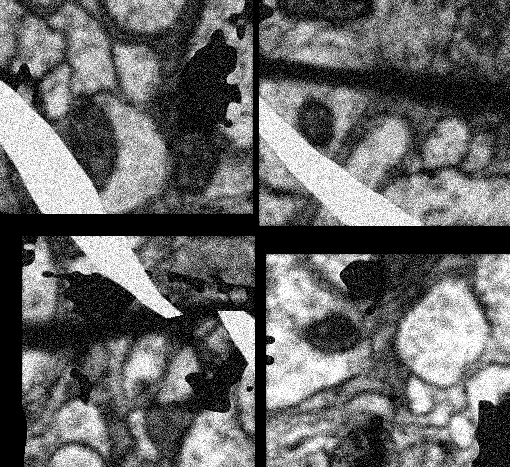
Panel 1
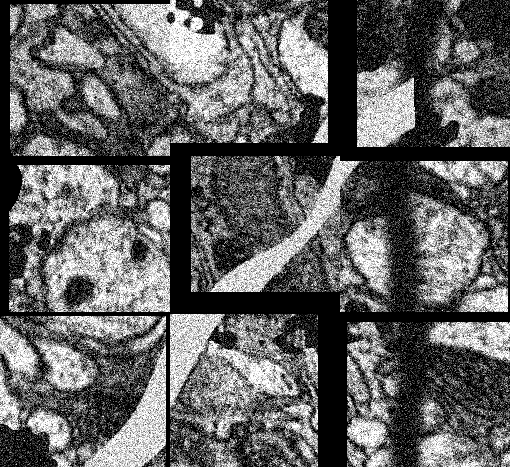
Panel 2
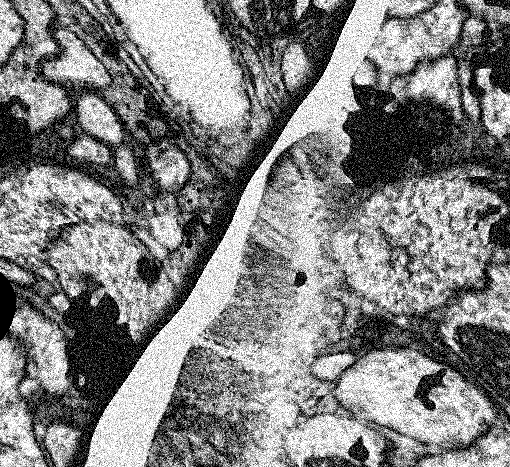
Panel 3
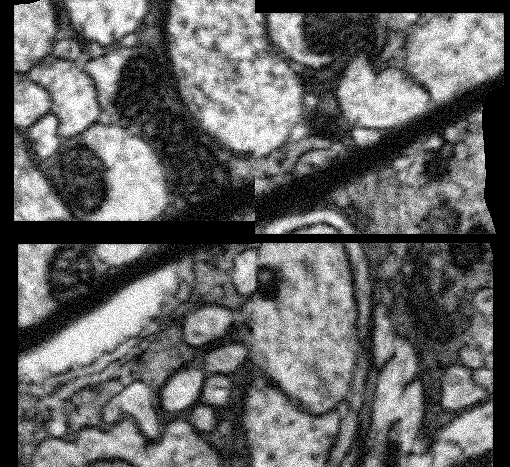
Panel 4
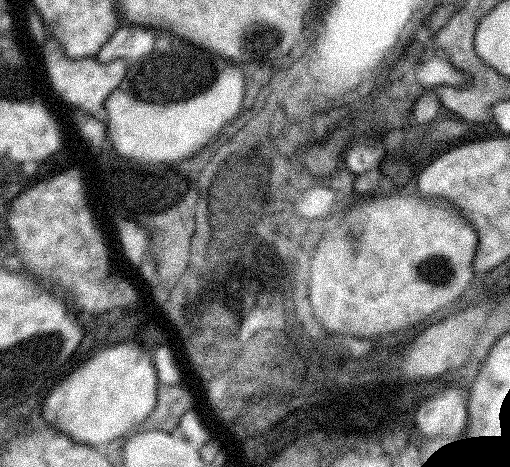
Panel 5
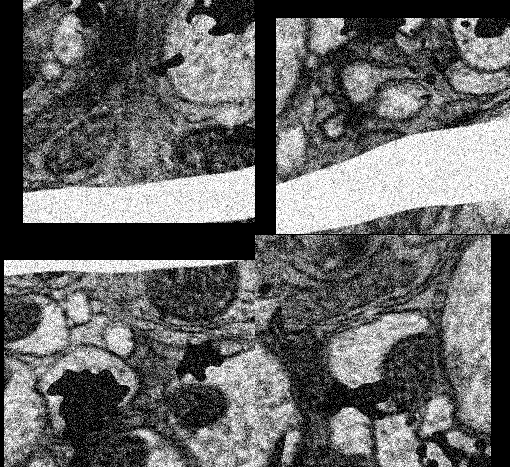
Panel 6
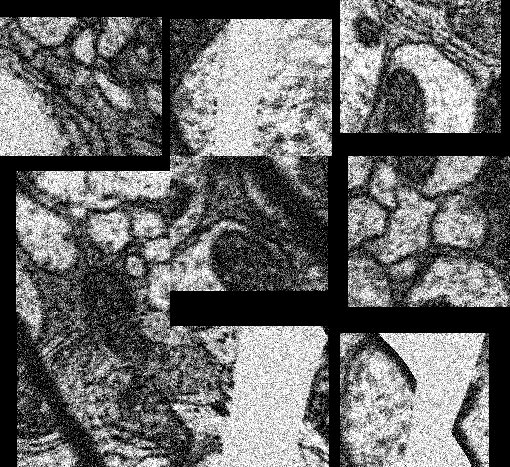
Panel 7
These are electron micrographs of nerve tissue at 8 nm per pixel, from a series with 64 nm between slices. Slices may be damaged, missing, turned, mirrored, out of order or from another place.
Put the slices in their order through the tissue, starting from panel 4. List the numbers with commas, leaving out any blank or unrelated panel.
4, 3, 2, 5, 7, 1, 6

